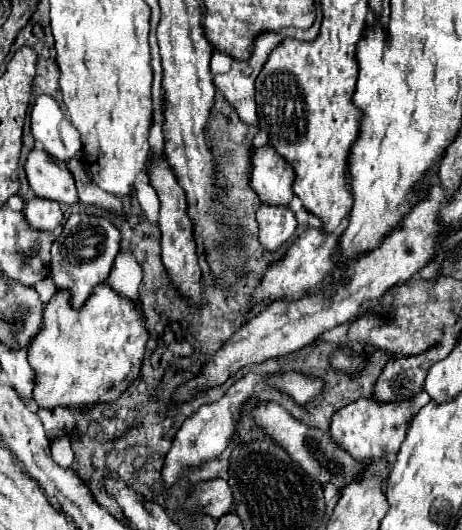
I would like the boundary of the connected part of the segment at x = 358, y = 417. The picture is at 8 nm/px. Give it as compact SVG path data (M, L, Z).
M418 392L416 396L412 396L410 400L404 402L388 402L382 404L374 398L360 398L344 408L340 408L334 416L332 416L332 424L330 424L330 436L346 450L350 452L350 456L356 456L356 460L372 460L376 456L378 450L384 450L386 454L396 454L404 434L406 434L406 424L412 420L412 416L430 402L430 398L426 396L426 392Z

